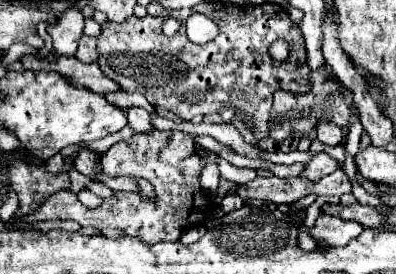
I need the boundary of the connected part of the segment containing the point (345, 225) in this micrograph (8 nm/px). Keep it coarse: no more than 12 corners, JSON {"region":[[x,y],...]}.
{"region":[[319,214],[311,236],[345,246],[363,226],[339,216]]}

